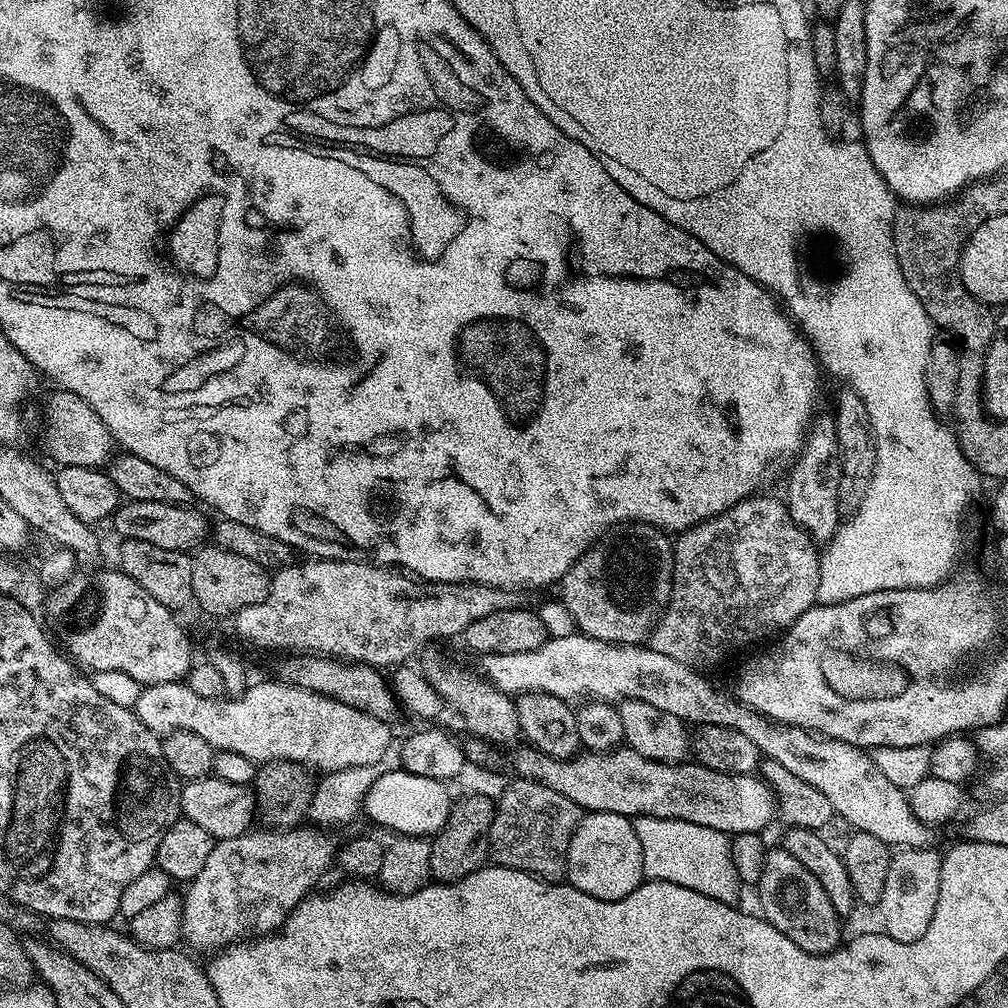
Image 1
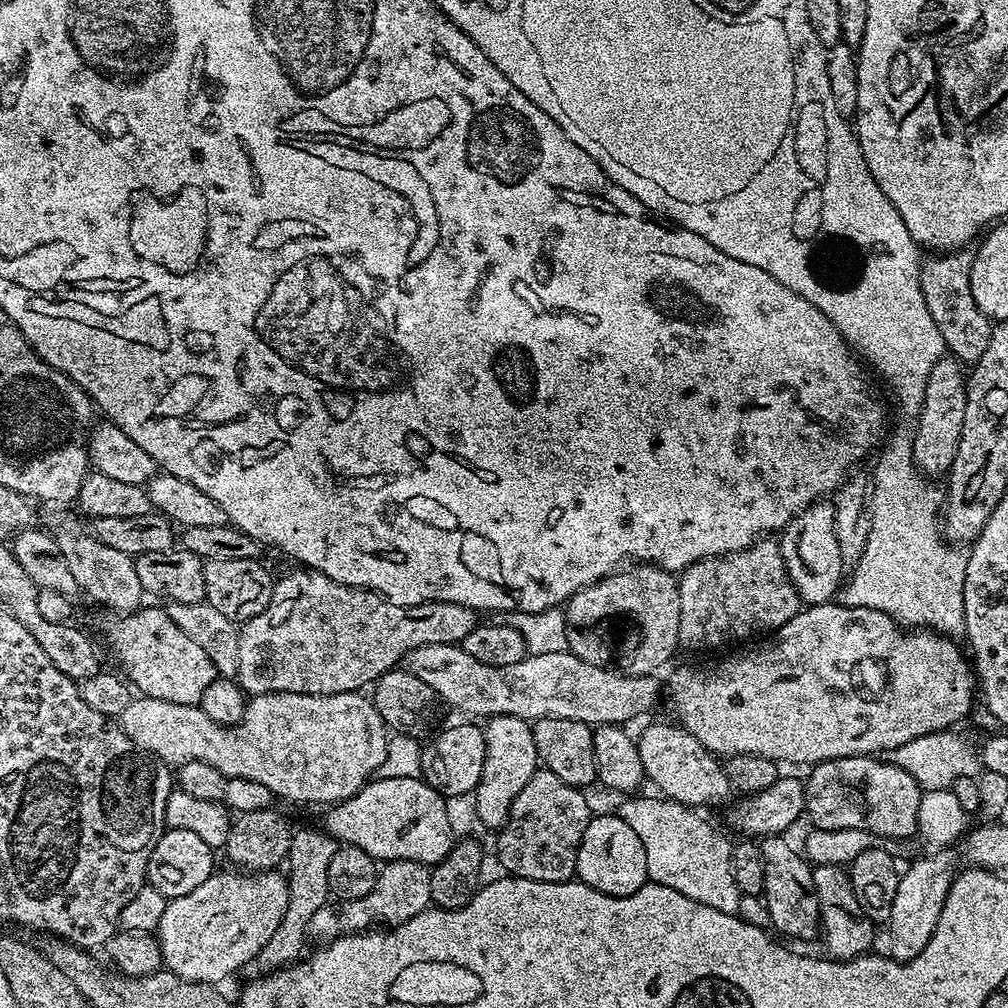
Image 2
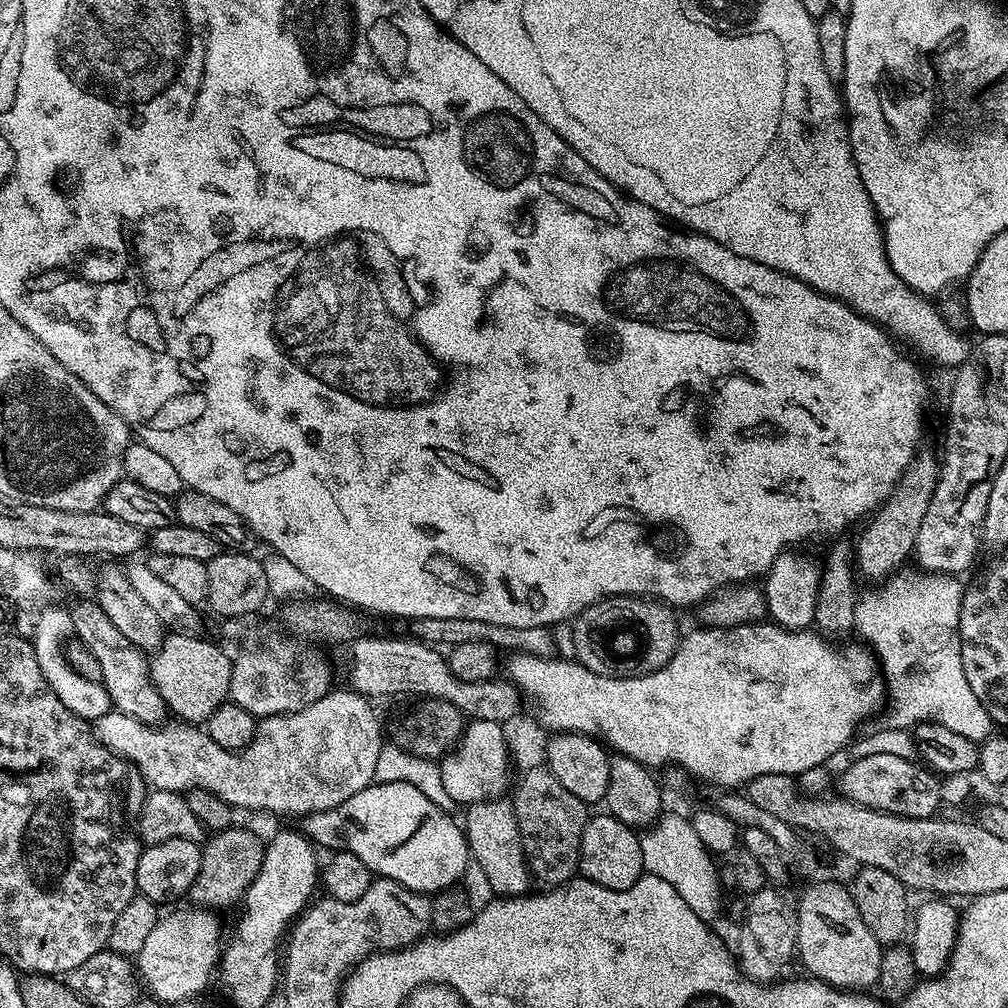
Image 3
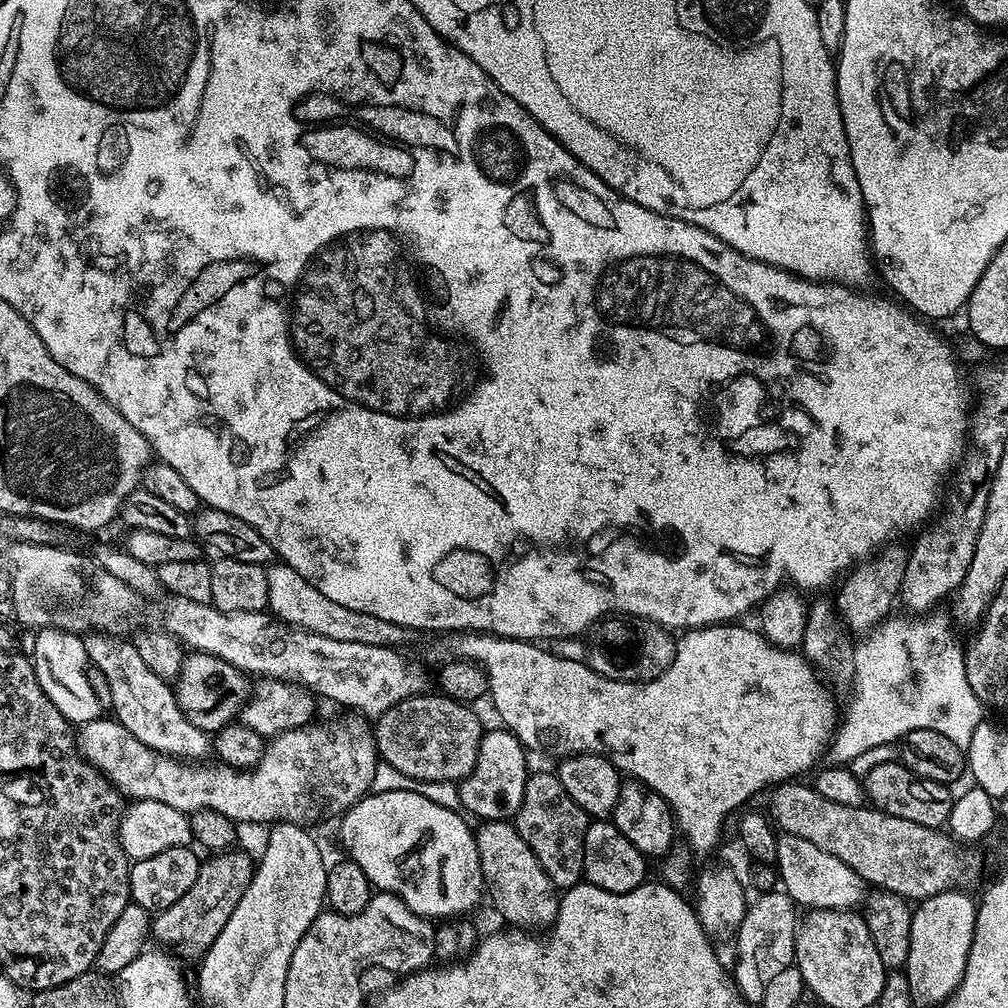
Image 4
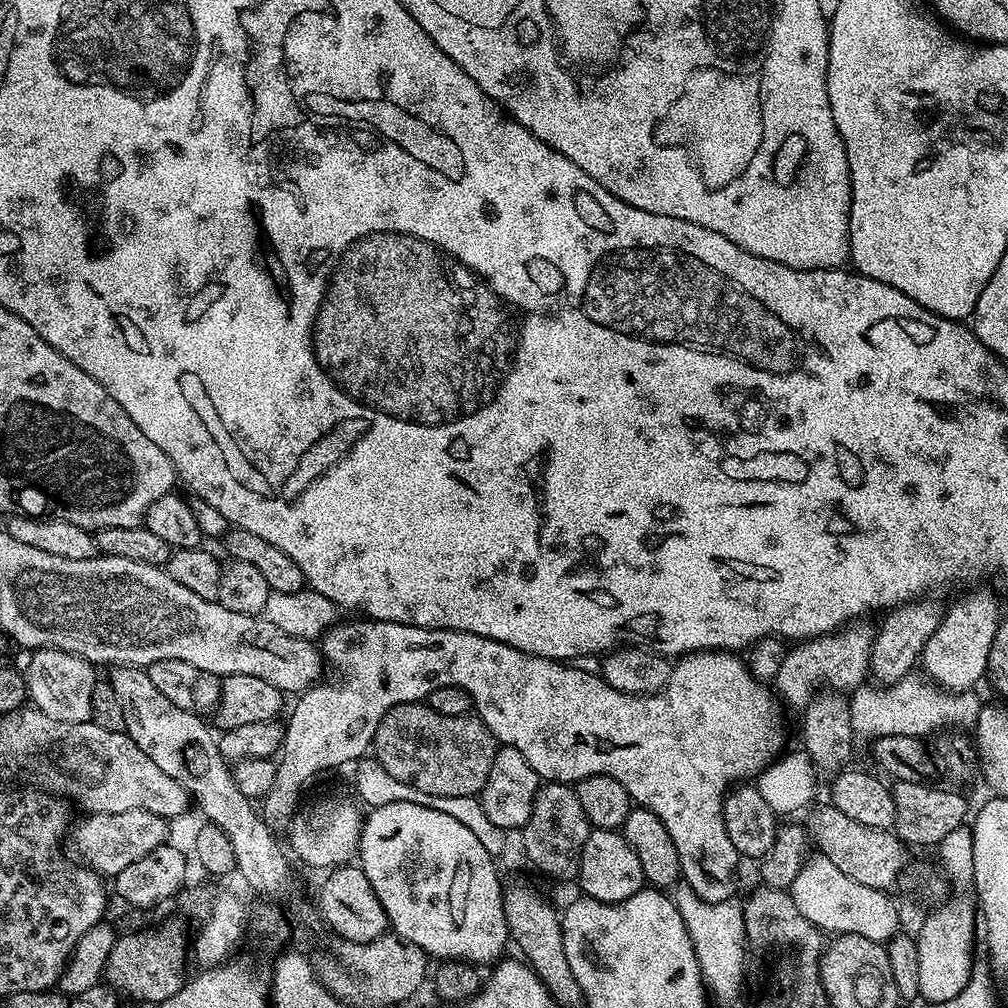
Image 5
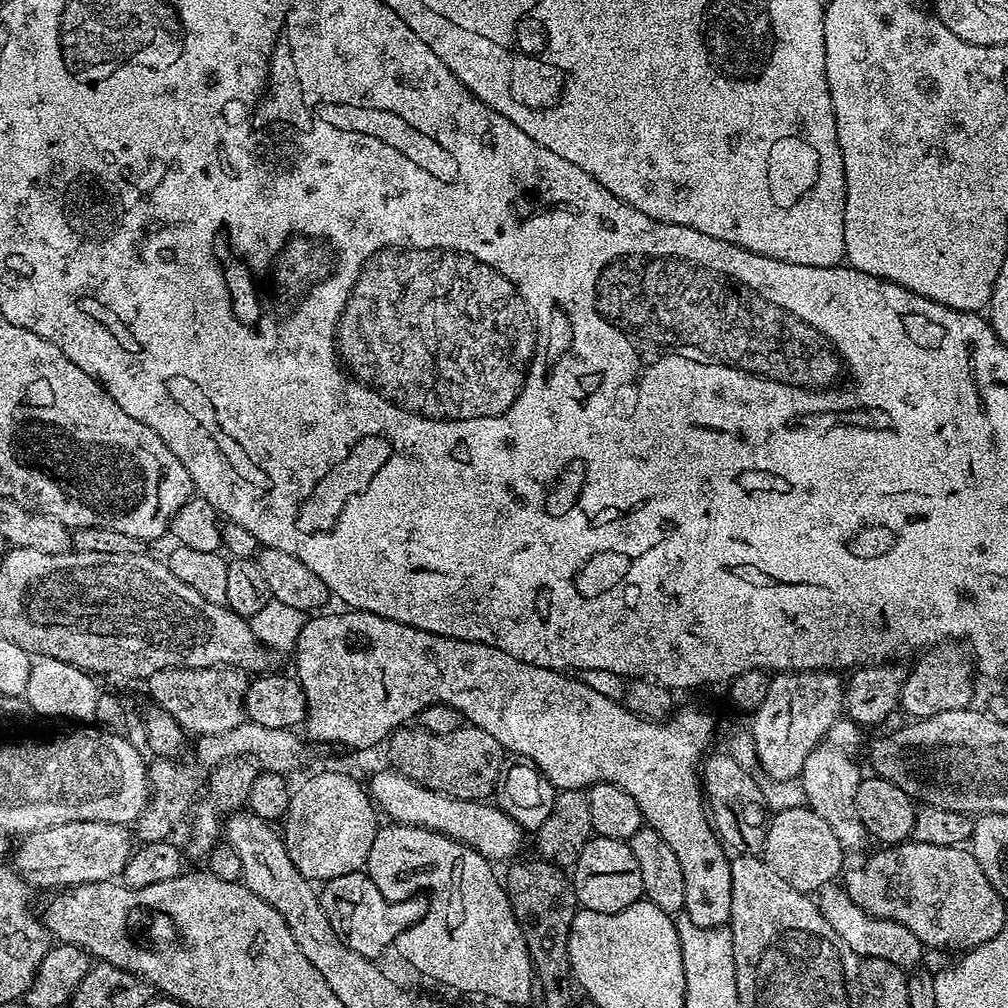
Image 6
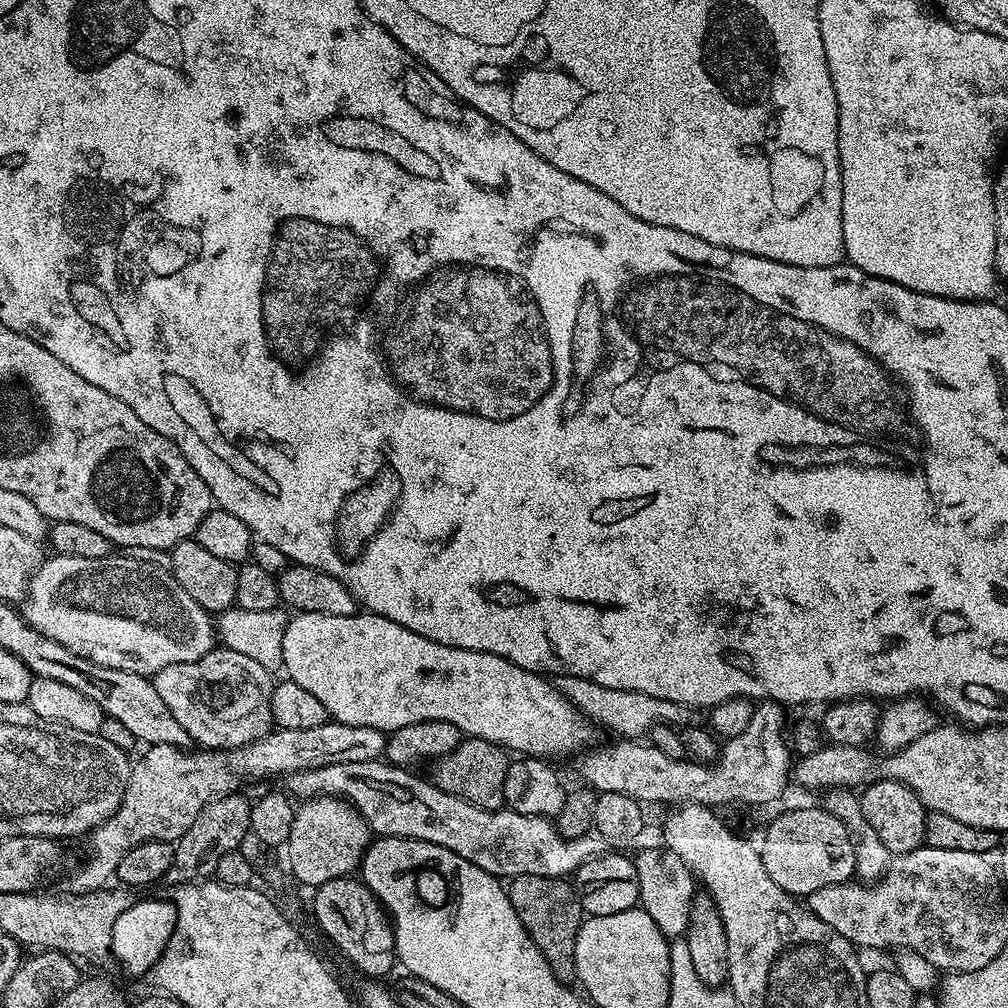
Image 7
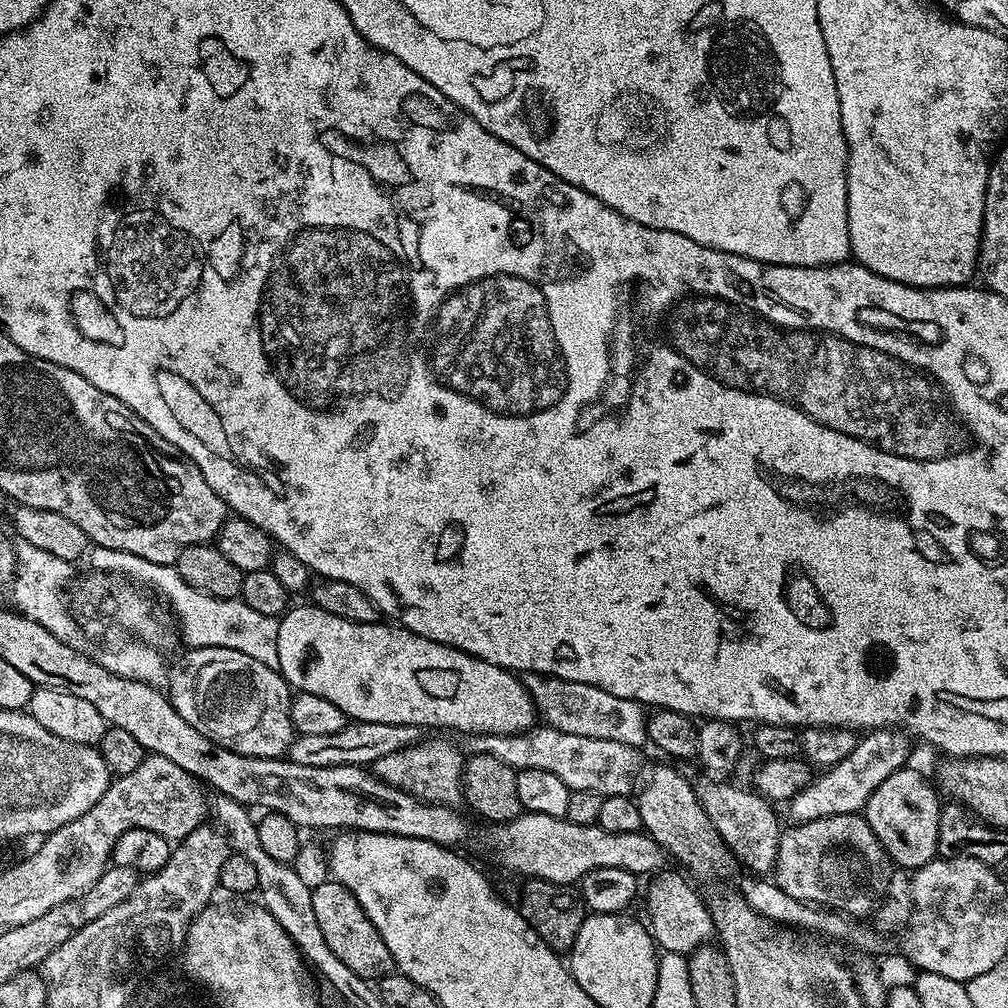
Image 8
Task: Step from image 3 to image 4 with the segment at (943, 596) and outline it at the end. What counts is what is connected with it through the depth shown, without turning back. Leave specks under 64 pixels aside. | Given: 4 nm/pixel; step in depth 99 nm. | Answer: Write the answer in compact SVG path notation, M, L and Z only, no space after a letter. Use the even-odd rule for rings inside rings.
M889 618L863 640L866 641L855 645L854 678L850 689L852 701L844 712L844 721L841 724L839 721L827 745L827 763L832 766L848 766L858 754L883 744L895 745L914 730L938 731L950 738L956 747L967 750L975 727L982 720L982 705L974 690L970 690L964 652L956 646L951 630L944 624L915 624L912 620Z

